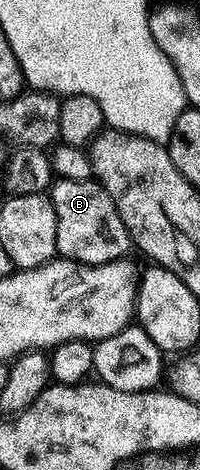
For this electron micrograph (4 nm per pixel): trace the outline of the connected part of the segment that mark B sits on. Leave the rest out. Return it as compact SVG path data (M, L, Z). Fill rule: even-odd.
M55 179L48 192L56 210L57 255L81 264L107 264L131 251L130 231L124 226L112 198L97 180Z

